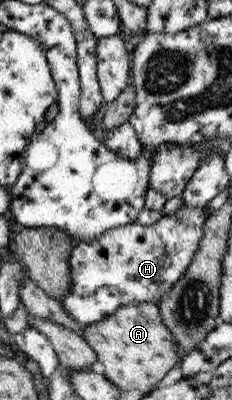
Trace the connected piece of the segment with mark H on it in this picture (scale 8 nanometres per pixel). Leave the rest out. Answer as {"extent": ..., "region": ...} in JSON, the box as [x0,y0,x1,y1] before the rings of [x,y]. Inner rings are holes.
{"extent":[60,204,209,326],"region":[[[208,204],[202,206],[182,205],[176,212],[160,217],[159,221],[148,226],[144,224],[128,223],[108,231],[93,239],[76,242],[70,256],[70,292],[60,298],[64,311],[81,326],[98,323],[110,316],[126,304],[142,304],[154,302],[159,304],[160,298],[174,286],[182,272],[191,266],[194,252],[198,250],[201,238],[204,236],[204,222],[209,217],[206,215]]]}

